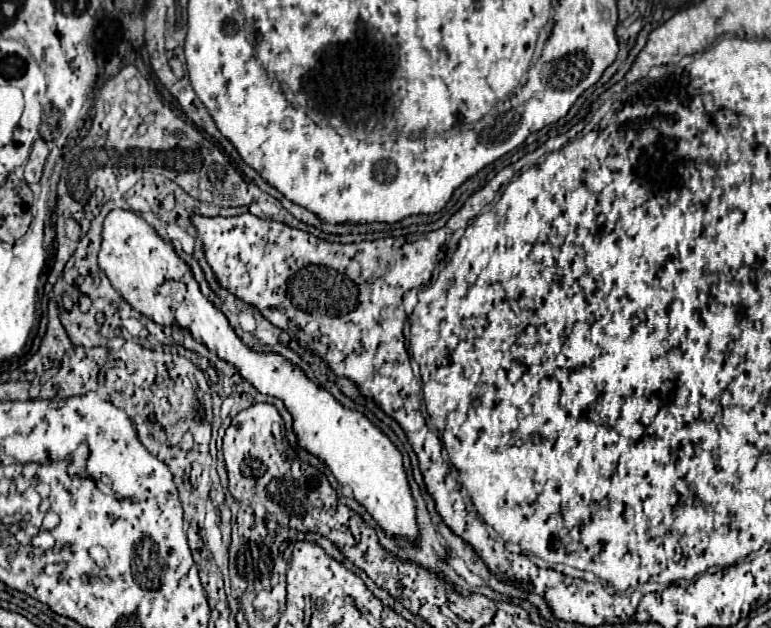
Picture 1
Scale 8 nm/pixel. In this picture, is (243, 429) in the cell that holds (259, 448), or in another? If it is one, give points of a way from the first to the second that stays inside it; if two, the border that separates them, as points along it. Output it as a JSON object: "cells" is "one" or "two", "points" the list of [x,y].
{"cells":"one","points":[[258,433]]}

